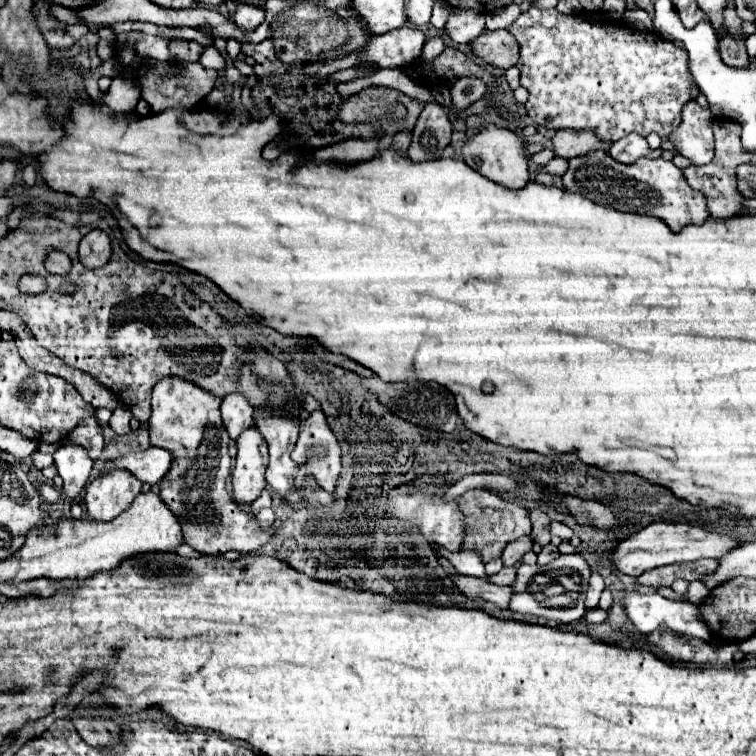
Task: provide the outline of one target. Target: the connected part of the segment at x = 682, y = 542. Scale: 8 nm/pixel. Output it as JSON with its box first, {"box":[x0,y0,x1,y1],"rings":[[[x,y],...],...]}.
{"box":[612,522,740,576],"rings":[[[652,522],[646,528],[632,532],[626,536],[622,542],[618,542],[616,550],[612,552],[612,564],[628,576],[640,576],[646,570],[658,568],[658,566],[668,566],[676,562],[692,562],[698,558],[720,558],[726,552],[734,550],[740,542],[734,540],[732,536],[720,536],[716,532],[704,532],[700,526],[692,524],[672,524],[672,522]]]}

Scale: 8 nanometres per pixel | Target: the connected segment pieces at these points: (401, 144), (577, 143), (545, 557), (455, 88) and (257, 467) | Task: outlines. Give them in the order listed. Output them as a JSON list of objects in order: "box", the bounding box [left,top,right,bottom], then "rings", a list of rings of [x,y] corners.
[{"box":[392,130,412,154],"rings":[[[402,130],[394,136],[394,142],[392,142],[392,148],[398,150],[400,154],[406,154],[408,146],[410,146],[410,138],[412,138],[412,132],[410,130]]]},{"box":[552,130,612,158],"rings":[[[558,130],[552,138],[554,154],[562,158],[576,158],[584,156],[596,150],[610,150],[612,142],[604,142],[602,138],[596,138],[596,134],[588,130]]]},{"box":[537,543,559,566],"rings":[[[550,543],[546,545],[546,548],[542,548],[542,552],[537,555],[537,564],[540,566],[548,565],[548,562],[552,562],[554,558],[558,558],[559,554],[558,548]]]},{"box":[450,77,487,112],"rings":[[[463,77],[458,79],[450,89],[452,103],[459,112],[465,110],[485,94],[487,87],[477,77]]]},{"box":[232,426,268,504],"rings":[[[252,426],[248,430],[244,430],[244,438],[240,434],[240,438],[236,440],[238,446],[238,454],[236,454],[236,464],[234,464],[234,472],[232,472],[232,492],[234,492],[234,500],[238,504],[250,504],[254,502],[262,490],[266,488],[266,466],[268,466],[268,446],[266,440],[260,436],[260,432]]]}]

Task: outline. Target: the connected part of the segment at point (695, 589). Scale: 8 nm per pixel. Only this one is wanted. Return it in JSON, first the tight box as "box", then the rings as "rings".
{"box":[686,580,710,604],"rings":[[[700,580],[692,582],[690,588],[688,588],[688,592],[686,592],[688,600],[694,602],[694,604],[702,604],[702,602],[708,598],[708,594],[710,594],[710,590],[708,590],[708,588],[704,586],[704,582],[700,582]]]}

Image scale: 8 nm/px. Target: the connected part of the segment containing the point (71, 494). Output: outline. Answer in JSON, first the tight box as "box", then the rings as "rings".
{"box":[54,442,94,498],"rings":[[[64,442],[54,452],[54,464],[64,480],[62,492],[68,498],[76,498],[90,478],[94,464],[92,458],[88,458],[88,452],[82,446],[76,446],[74,442]]]}

